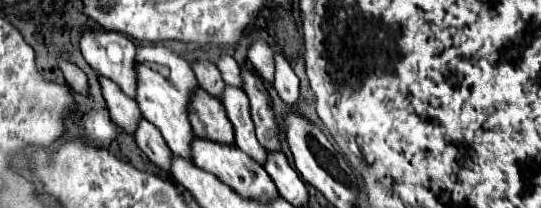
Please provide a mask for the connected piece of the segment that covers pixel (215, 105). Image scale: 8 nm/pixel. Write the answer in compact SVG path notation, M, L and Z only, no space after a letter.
M197 86L191 96L189 122L197 136L233 144L233 128L221 100L205 92L201 86Z

